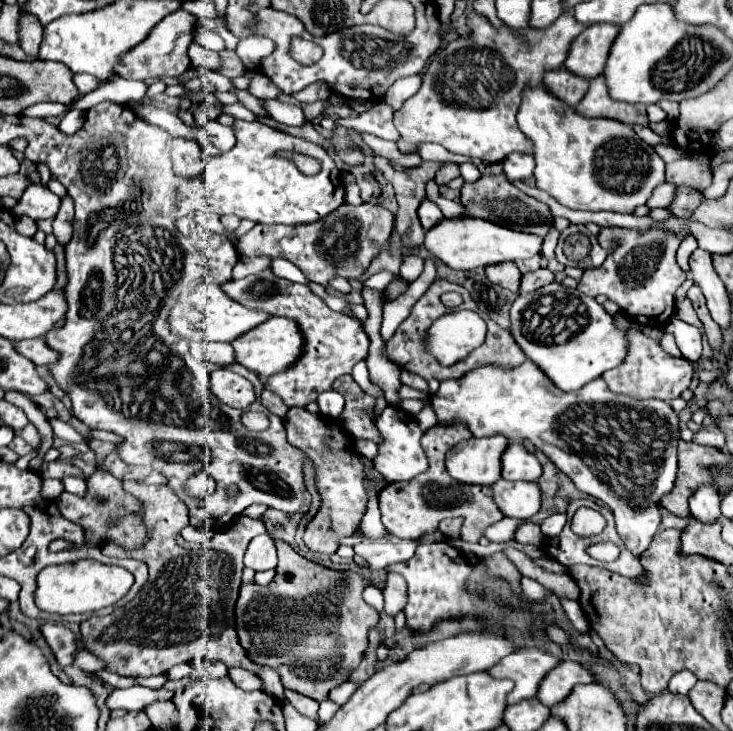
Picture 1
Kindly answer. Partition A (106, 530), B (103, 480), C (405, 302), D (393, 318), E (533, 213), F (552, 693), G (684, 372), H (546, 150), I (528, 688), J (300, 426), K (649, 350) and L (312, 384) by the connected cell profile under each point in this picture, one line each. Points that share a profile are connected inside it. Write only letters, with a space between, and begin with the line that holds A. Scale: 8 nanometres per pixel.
A B
C D
E
F
G K
H
I
J
L

